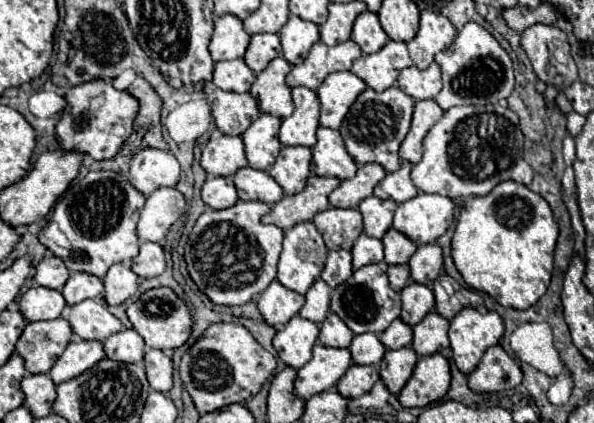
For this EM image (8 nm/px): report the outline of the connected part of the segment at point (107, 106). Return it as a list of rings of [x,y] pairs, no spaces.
[[[90,80],[90,82],[78,84],[78,86],[70,88],[68,94],[64,94],[64,98],[66,98],[66,114],[62,110],[62,118],[56,124],[56,138],[58,138],[60,146],[64,150],[76,150],[76,152],[88,154],[94,160],[108,160],[108,158],[116,156],[116,152],[120,150],[124,140],[132,134],[132,124],[134,124],[136,112],[140,110],[140,104],[136,104],[136,98],[128,96],[126,90],[116,90],[112,86],[112,82],[108,82],[108,80]]]

